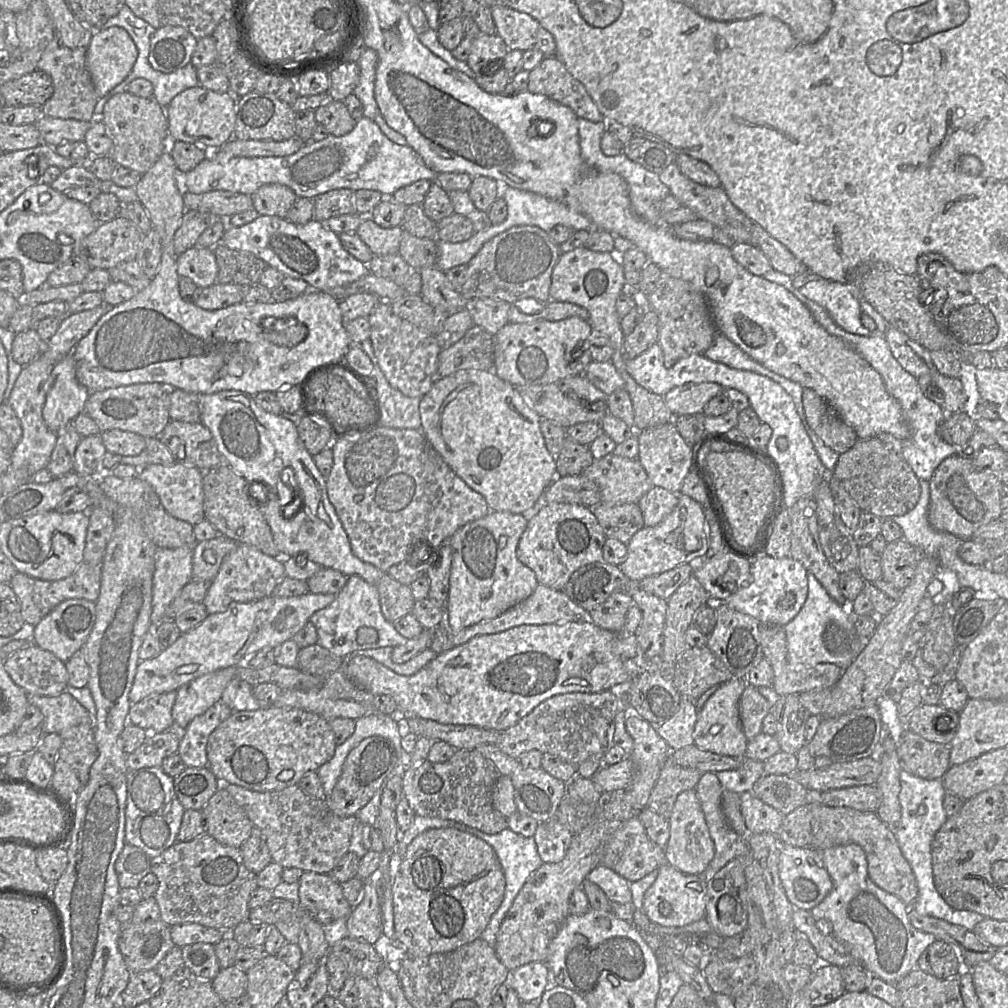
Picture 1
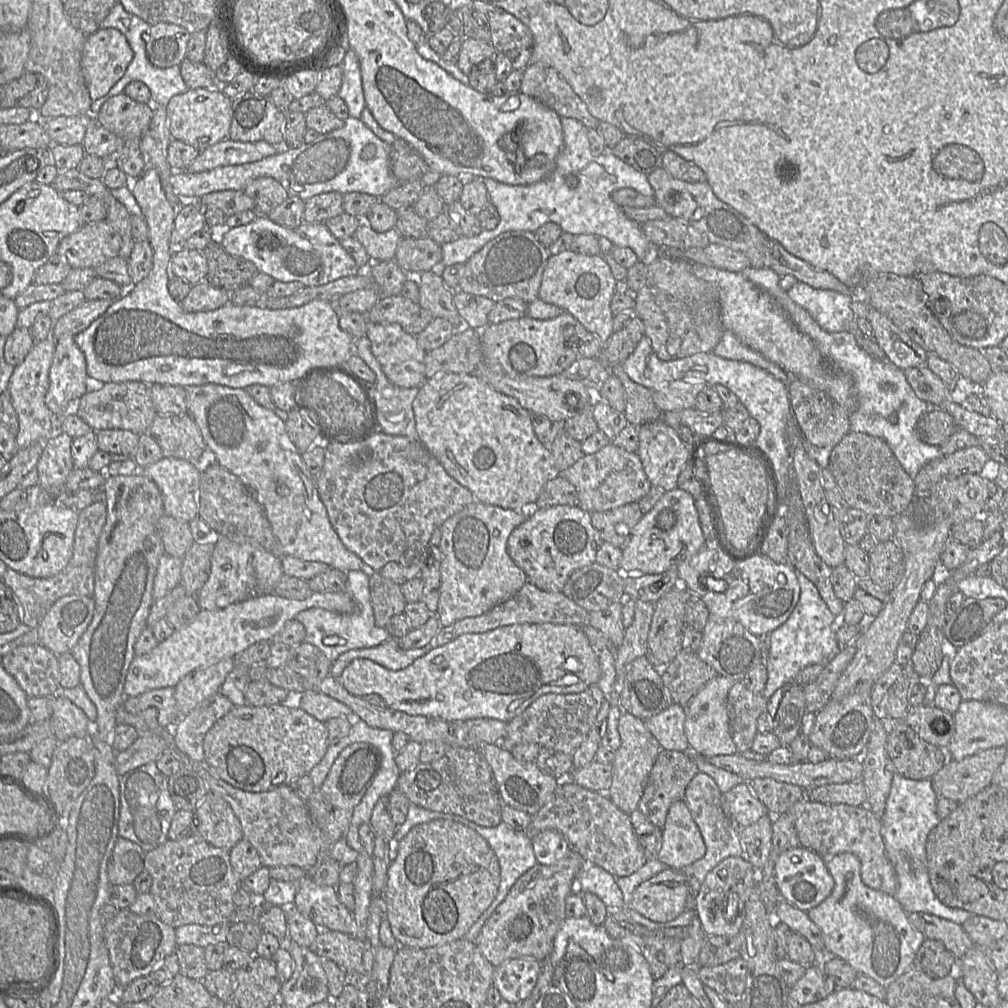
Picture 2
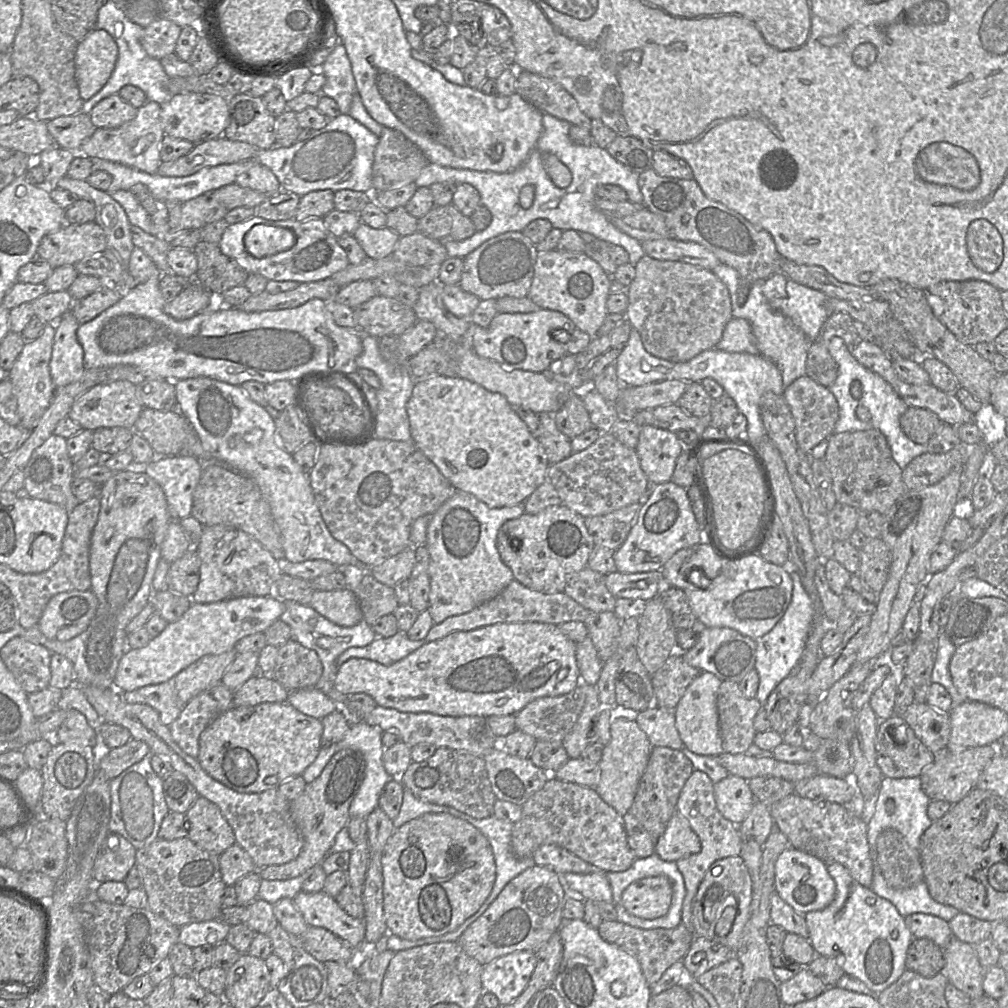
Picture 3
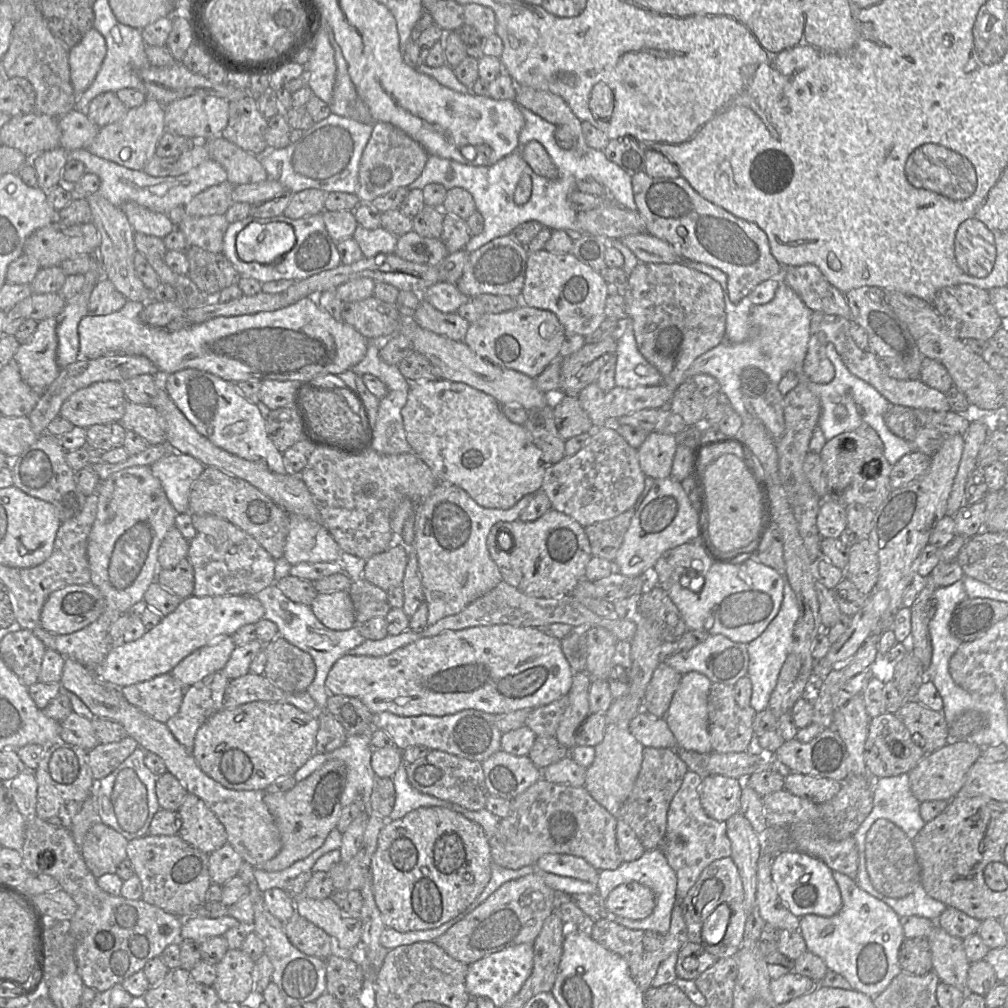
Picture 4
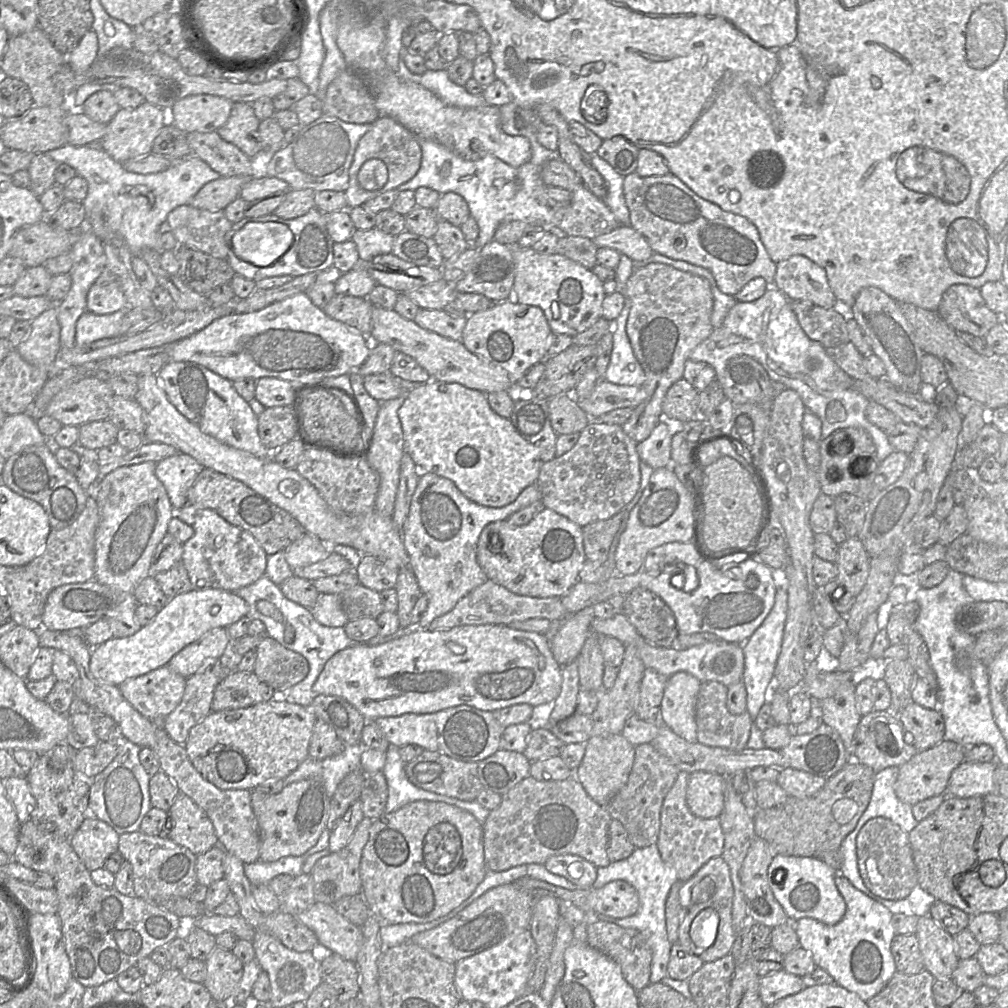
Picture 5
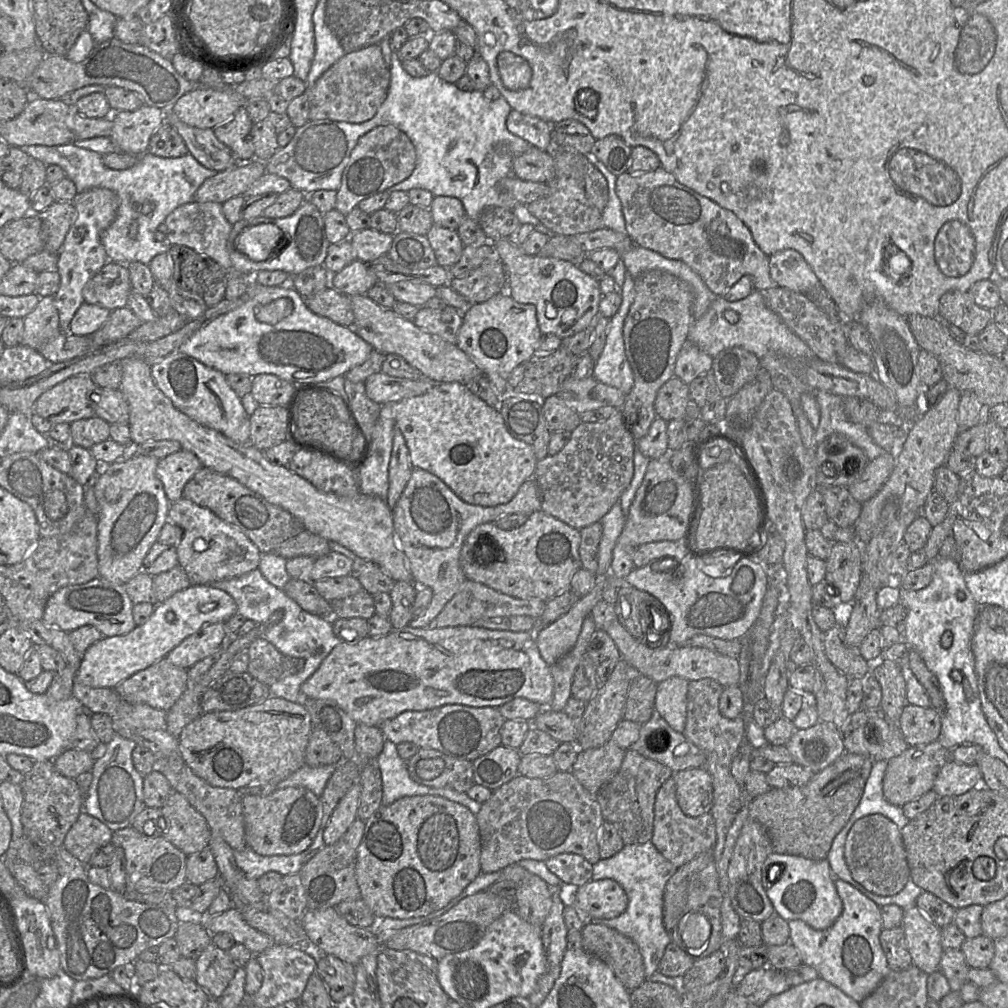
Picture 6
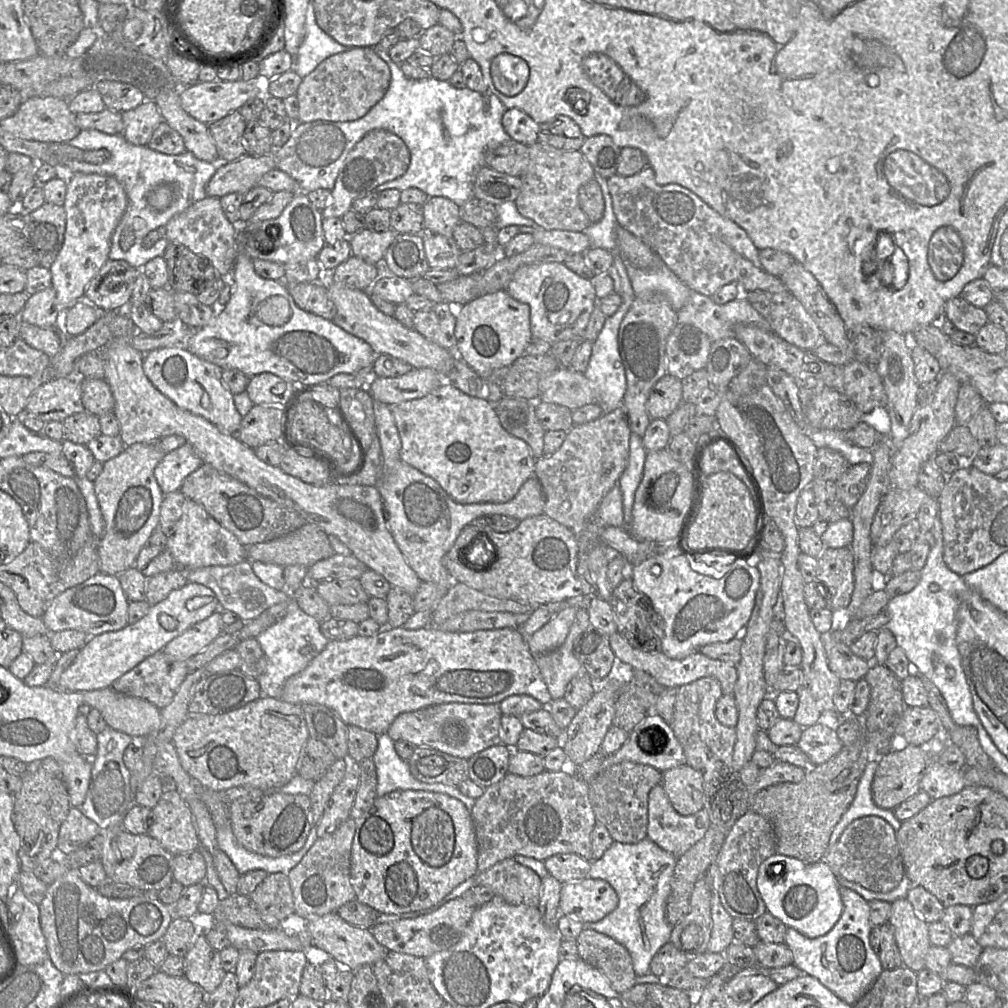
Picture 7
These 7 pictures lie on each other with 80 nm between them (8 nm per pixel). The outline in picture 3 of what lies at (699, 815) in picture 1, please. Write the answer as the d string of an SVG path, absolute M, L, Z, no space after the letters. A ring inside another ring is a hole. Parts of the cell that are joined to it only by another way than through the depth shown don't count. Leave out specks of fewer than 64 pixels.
M678 812L673 814L655 846L655 853L668 862L676 862L700 850L701 842L698 836L691 829L687 819Z

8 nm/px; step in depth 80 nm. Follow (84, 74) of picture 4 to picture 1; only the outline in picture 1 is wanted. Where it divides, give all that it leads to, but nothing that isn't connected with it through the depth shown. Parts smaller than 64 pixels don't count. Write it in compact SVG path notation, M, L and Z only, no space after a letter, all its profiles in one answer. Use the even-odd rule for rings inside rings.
M122 27L94 29L86 53L86 66L99 98L121 83L132 70L137 47Z

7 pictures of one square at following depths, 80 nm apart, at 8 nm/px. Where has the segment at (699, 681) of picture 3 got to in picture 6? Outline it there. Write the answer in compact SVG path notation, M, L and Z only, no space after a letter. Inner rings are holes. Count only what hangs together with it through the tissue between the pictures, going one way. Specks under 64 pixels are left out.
M673 676L658 683L655 712L675 731L683 733L686 725L686 696L690 681Z

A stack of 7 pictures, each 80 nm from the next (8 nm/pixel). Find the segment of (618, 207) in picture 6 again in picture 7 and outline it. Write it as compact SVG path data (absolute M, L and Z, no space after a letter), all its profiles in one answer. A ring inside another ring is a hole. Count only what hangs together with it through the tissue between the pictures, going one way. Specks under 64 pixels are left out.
M595 173L595 178L598 181L606 208L606 213L596 223L592 223L582 232L588 237L591 248L604 248L612 251L617 248L616 229L618 224L612 204L612 198L608 190L607 178Z

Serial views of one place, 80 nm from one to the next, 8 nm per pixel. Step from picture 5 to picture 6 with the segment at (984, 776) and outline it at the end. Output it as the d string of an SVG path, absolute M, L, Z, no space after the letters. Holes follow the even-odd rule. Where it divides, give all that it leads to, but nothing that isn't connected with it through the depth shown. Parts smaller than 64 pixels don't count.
M948 760L939 770L933 789L939 797L956 796L981 785L982 774L976 764Z

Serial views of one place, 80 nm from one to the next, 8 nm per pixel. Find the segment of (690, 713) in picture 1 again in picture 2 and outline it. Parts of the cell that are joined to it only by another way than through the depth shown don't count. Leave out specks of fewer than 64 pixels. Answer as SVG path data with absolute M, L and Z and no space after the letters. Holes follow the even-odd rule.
M672 703L659 714L644 721L662 749L687 752L690 750L684 732L684 706Z

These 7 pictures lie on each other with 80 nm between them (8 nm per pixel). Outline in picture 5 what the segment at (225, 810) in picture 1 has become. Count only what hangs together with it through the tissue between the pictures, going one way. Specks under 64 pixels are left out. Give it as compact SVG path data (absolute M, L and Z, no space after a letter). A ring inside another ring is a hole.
M187 795L176 796L168 815L170 829L166 836L196 856L219 845L211 820Z

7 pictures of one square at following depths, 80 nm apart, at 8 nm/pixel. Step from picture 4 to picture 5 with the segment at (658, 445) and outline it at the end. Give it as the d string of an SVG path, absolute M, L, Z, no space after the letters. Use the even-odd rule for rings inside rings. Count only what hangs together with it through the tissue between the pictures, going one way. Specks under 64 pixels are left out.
M661 419L647 439L637 444L637 452L642 462L653 469L671 467L671 439L674 424Z

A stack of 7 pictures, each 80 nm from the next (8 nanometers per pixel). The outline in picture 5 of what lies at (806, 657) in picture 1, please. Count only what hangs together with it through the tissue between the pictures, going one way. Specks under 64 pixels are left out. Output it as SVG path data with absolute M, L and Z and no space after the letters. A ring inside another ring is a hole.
M784 569L773 571L773 577L778 582L774 606L752 636L742 644L744 653L744 672L742 681L747 691L746 712L754 720L764 703L769 702L770 689L774 688L774 671L781 650L784 627L788 608L788 592L785 585Z

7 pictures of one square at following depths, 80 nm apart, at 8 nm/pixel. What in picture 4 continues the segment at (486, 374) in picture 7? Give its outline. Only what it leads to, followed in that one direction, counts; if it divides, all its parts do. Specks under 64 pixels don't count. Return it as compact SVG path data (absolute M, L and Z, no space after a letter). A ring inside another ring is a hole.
M520 305L515 309L501 313L485 313L476 322L469 325L463 342L482 358L499 366L504 366L535 378L551 362L556 359L561 359L560 348L565 337L565 329L553 312L527 305Z

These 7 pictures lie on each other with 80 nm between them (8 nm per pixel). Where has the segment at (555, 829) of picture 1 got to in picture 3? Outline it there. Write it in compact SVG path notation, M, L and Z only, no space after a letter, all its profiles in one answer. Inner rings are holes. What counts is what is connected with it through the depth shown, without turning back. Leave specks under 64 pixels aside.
M555 844L541 845L532 857L535 865L549 868L556 873L587 874L599 869Z

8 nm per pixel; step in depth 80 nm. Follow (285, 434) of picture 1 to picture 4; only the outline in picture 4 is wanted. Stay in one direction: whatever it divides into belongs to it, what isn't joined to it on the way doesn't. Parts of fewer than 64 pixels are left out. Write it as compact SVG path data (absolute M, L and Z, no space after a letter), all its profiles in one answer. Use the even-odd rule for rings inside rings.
M187 368L162 376L162 386L195 429L214 445L243 459L262 463L272 472L288 473L283 453L267 435L265 418L258 406L239 392L236 383ZM289 514L289 532L283 557L288 563L336 562L342 550L326 527L298 514Z

